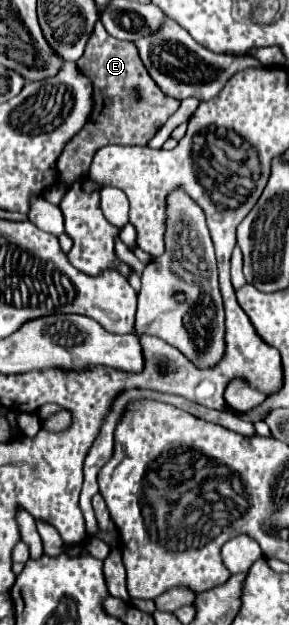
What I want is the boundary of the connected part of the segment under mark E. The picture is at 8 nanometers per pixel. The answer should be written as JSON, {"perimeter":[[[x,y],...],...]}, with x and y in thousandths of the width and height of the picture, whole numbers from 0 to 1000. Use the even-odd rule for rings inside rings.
{"perimeter":[[[336,35],[329,38],[329,48],[294,74],[294,86],[266,96],[266,109],[280,118],[294,118],[315,134],[322,134],[322,163],[329,163],[329,176],[308,189],[308,195],[287,202],[287,208],[225,234],[211,253],[204,253],[204,266],[197,274],[204,286],[228,296],[246,296],[273,285],[294,282],[308,275],[315,266],[315,256],[329,250],[329,243],[343,237],[356,237],[363,230],[509,230],[536,211],[578,195],[578,189],[619,173],[619,163],[606,157],[578,157],[550,138],[536,131],[522,131],[522,122],[509,118],[488,93],[481,93],[481,83],[467,80],[467,70],[460,67],[426,67],[426,64],[405,64],[405,61],[384,61],[356,42],[356,35]],[[460,141],[481,141],[481,150],[488,157],[474,160],[460,154]]]}

